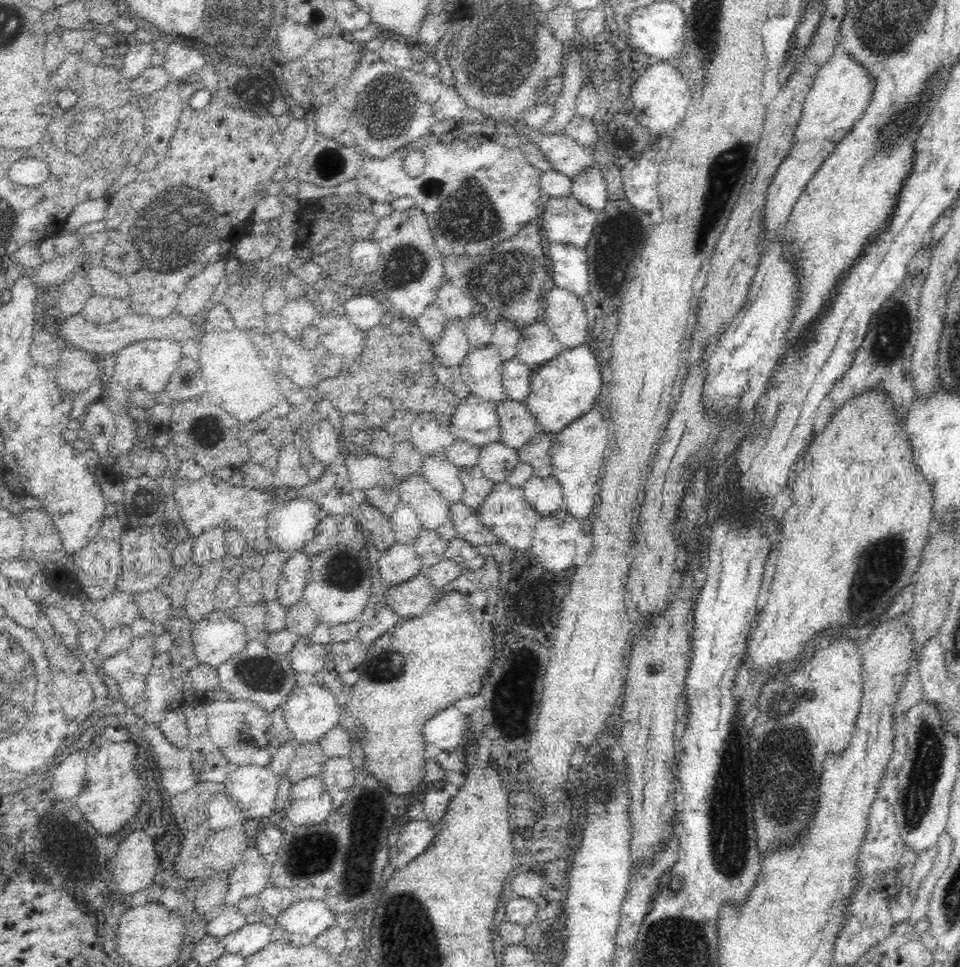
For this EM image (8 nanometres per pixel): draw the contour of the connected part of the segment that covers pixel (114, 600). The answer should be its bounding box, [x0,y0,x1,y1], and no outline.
[92,591,140,633]

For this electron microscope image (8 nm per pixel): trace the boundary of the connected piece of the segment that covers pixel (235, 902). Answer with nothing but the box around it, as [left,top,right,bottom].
[225,844,276,906]

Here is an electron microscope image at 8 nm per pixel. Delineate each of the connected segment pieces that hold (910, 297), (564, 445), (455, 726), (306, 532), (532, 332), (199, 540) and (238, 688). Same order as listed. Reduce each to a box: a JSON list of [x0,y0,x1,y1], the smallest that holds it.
[[829,229,932,421],[550,406,611,521],[422,705,468,760],[267,498,322,552],[515,318,564,370],[192,524,229,567],[217,639,295,713]]

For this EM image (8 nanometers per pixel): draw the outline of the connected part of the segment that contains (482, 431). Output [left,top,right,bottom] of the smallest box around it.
[447,393,499,447]

